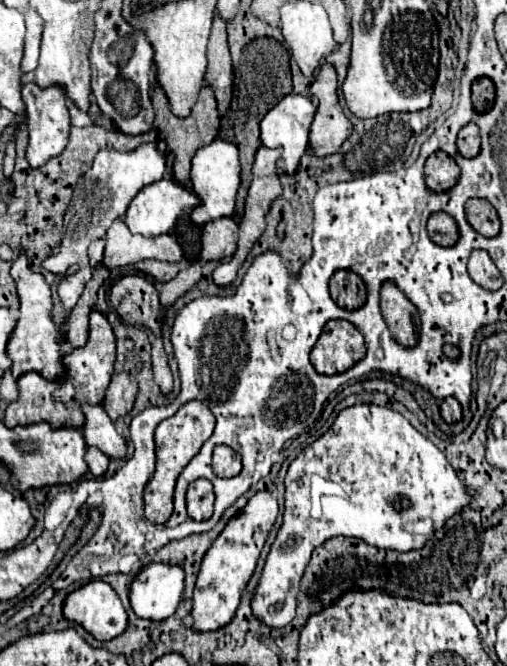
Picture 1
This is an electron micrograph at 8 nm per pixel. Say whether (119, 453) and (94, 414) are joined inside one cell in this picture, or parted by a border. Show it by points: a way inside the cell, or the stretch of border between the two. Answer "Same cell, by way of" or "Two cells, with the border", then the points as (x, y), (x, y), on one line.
Same cell, by way of (106, 434)

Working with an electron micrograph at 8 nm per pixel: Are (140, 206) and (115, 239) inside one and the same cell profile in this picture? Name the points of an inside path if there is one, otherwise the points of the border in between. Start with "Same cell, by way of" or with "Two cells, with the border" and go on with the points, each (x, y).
Two cells, with the border (123, 219), (127, 227), (129, 227), (129, 231), (143, 235), (143, 237), (156, 237), (157, 235), (172, 231)

